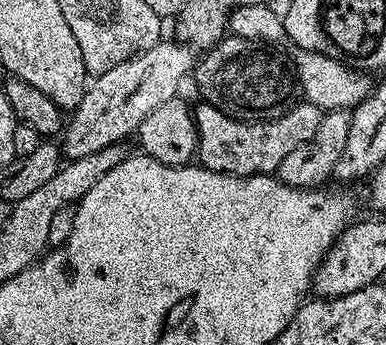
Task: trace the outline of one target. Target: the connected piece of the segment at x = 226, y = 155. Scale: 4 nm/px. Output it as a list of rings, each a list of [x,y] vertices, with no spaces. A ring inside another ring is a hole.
[[[204,101],[198,104],[193,107],[193,120],[197,122],[196,162],[224,175],[273,175],[293,150],[315,137],[323,114],[315,104],[298,101],[287,114],[277,119],[250,121],[245,117],[226,115]]]

